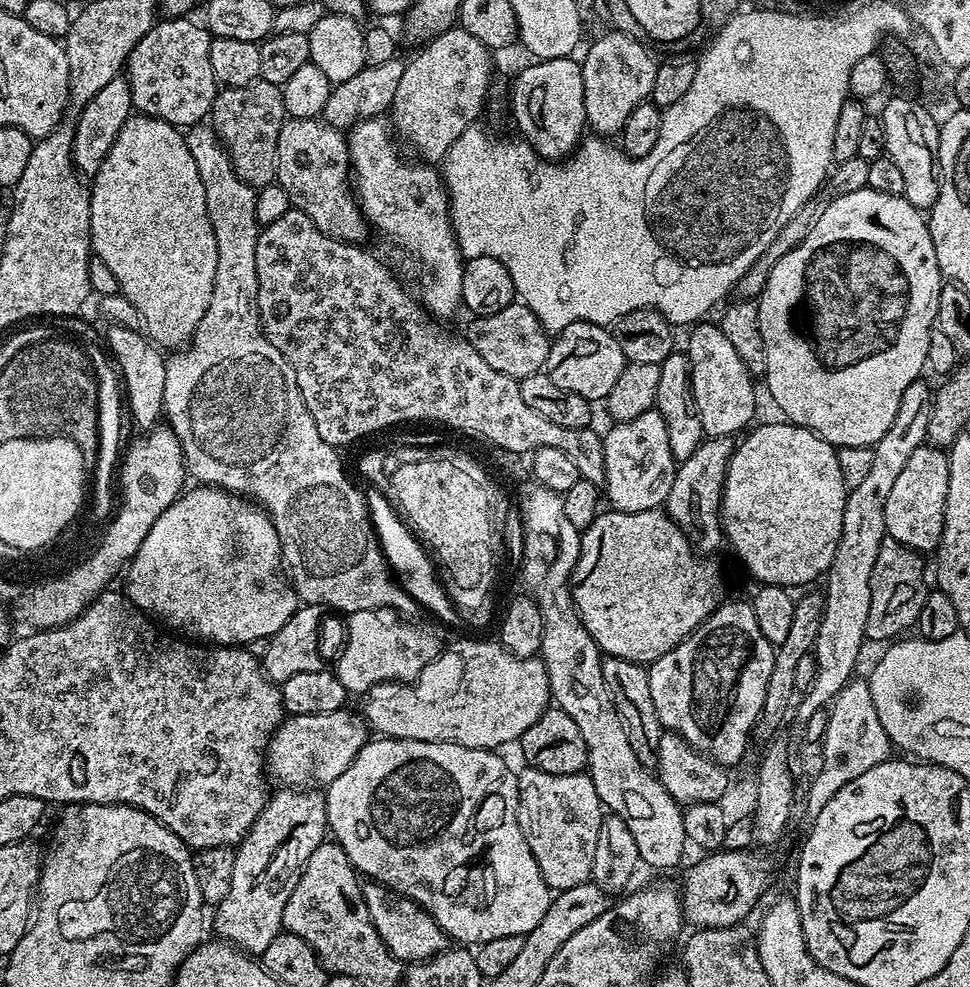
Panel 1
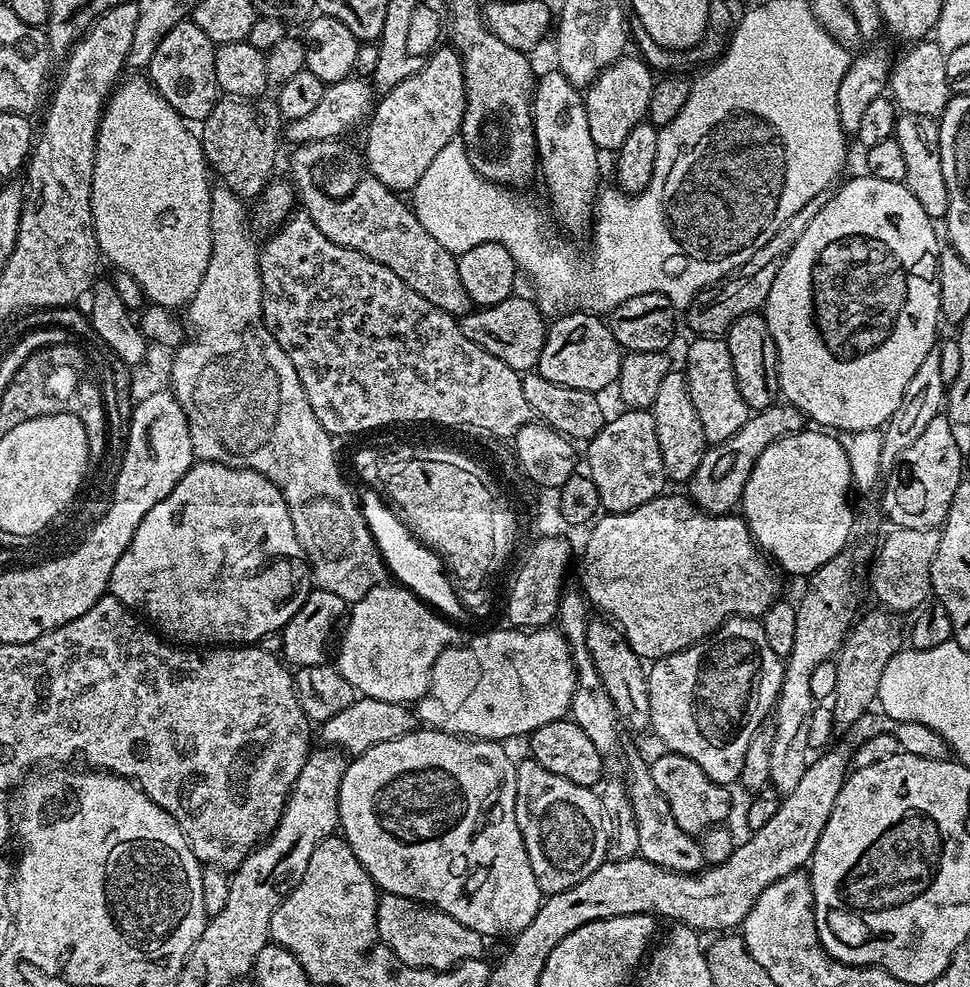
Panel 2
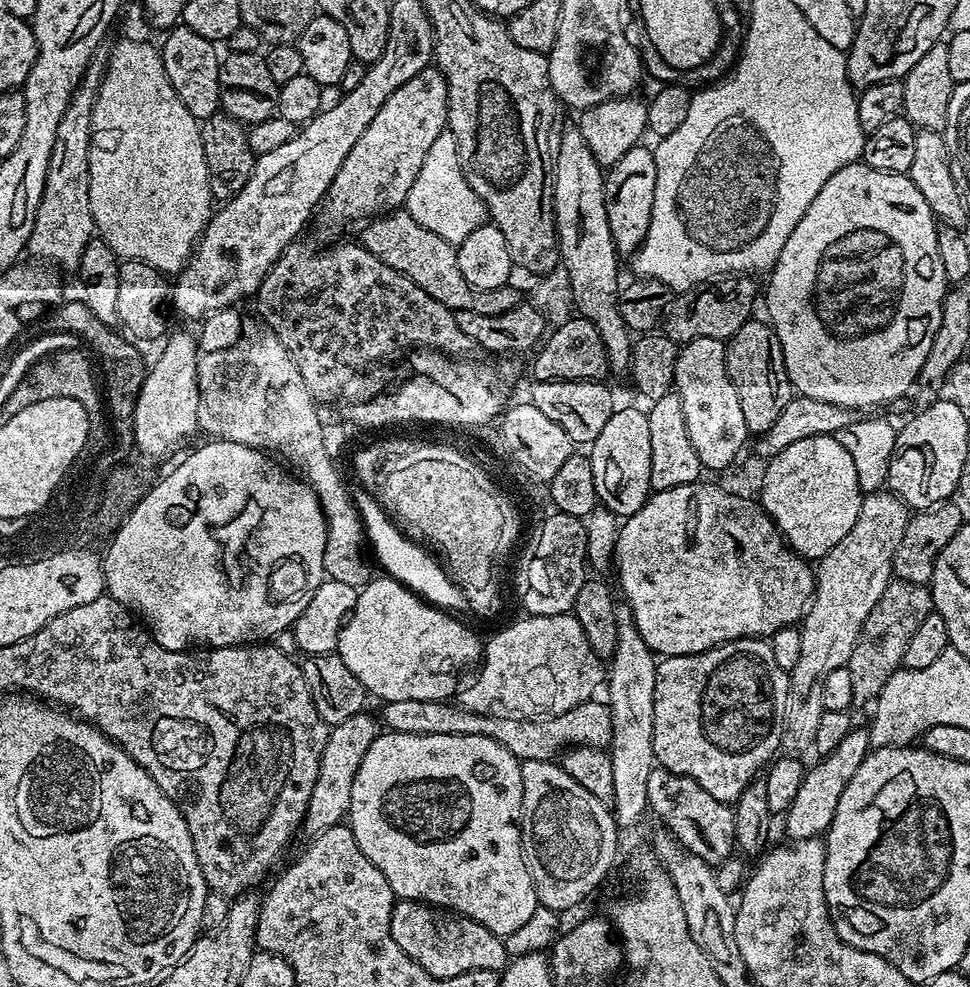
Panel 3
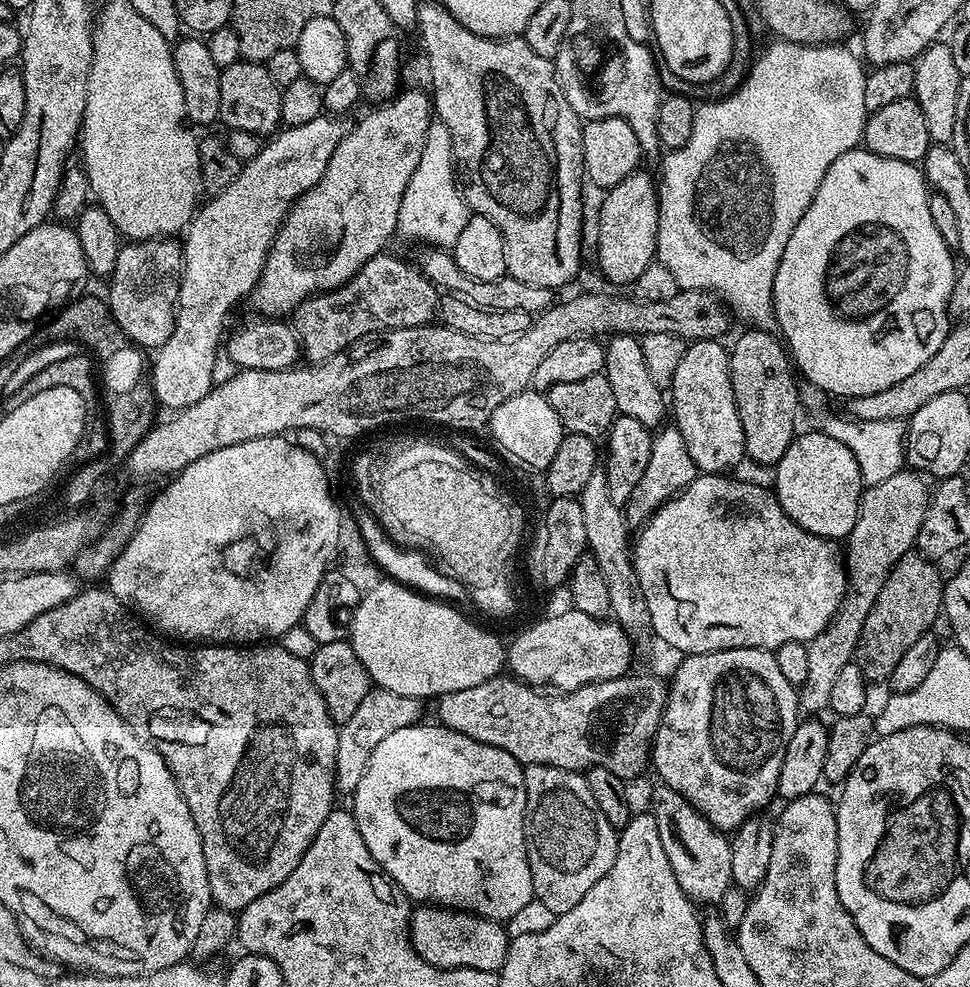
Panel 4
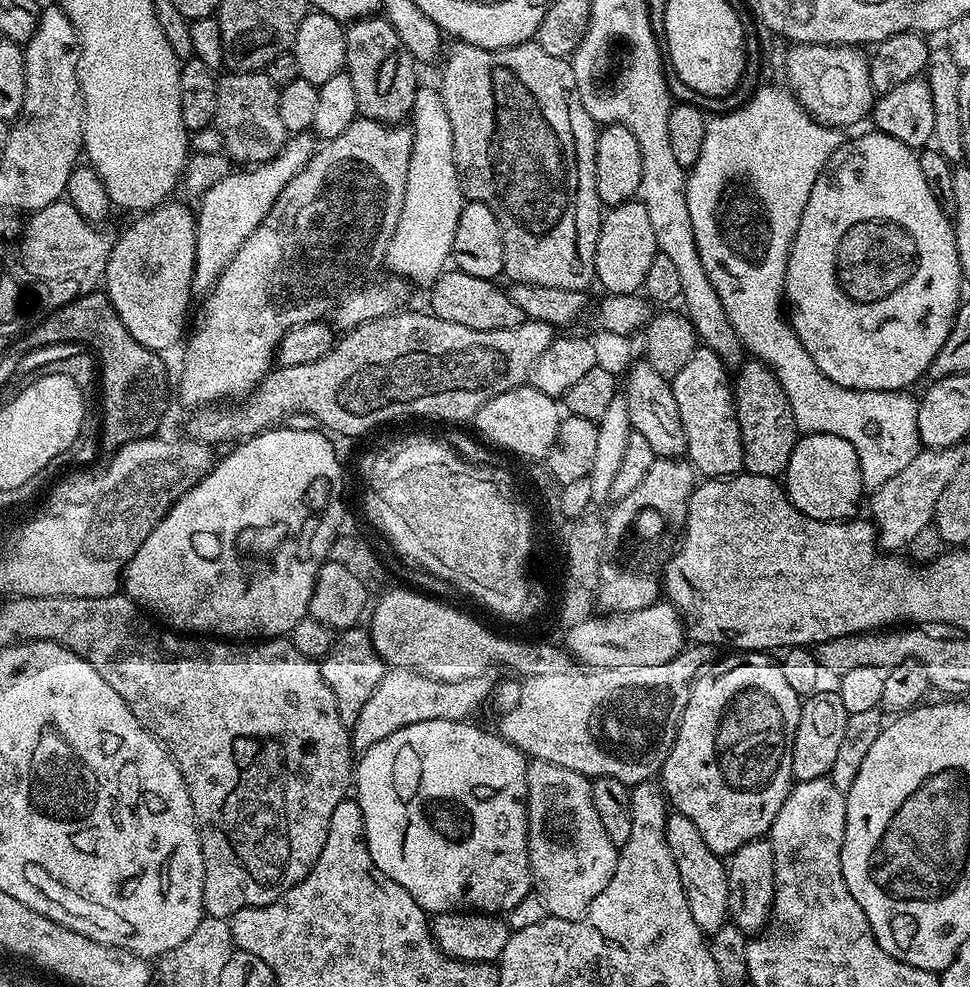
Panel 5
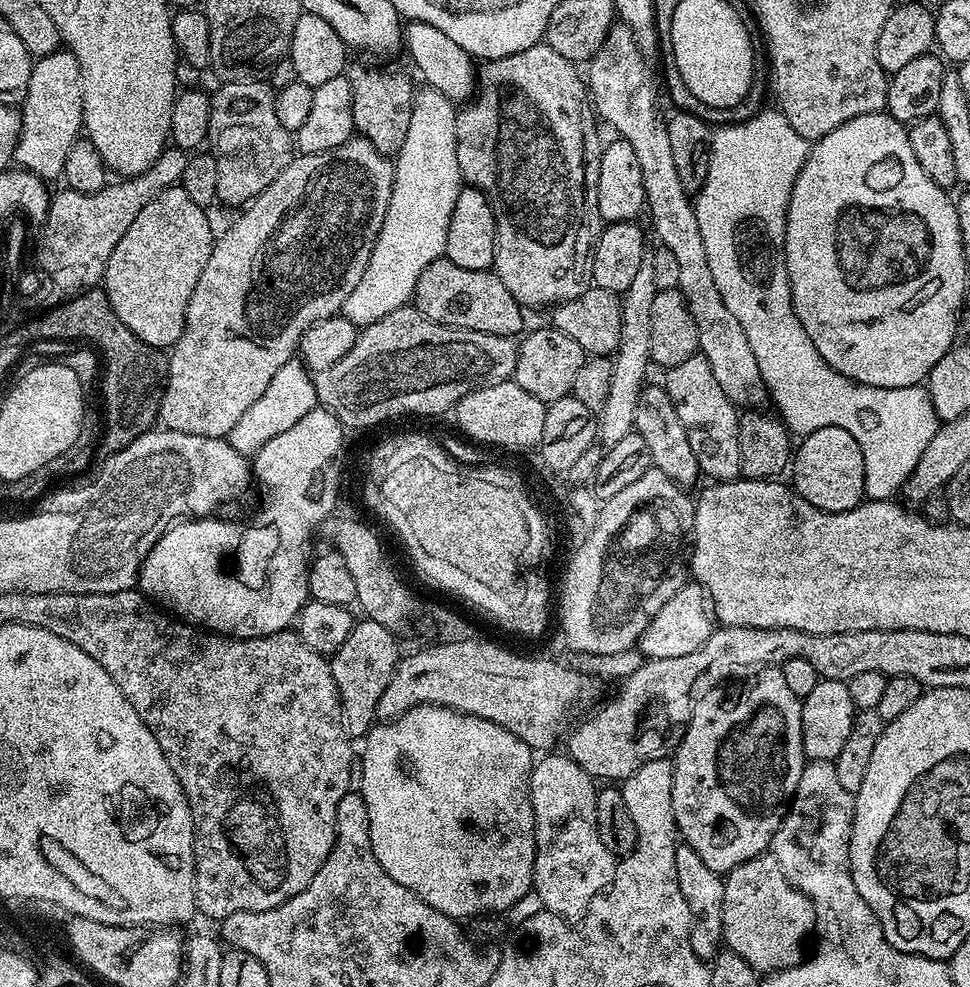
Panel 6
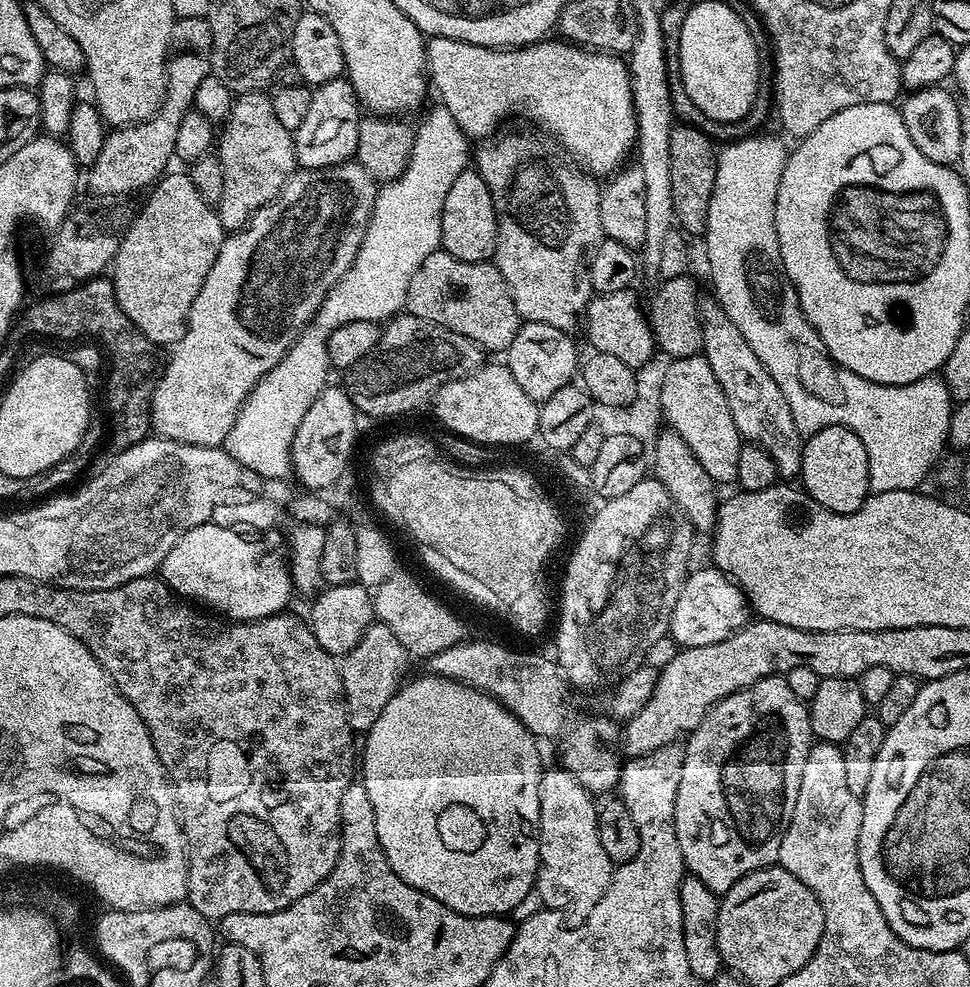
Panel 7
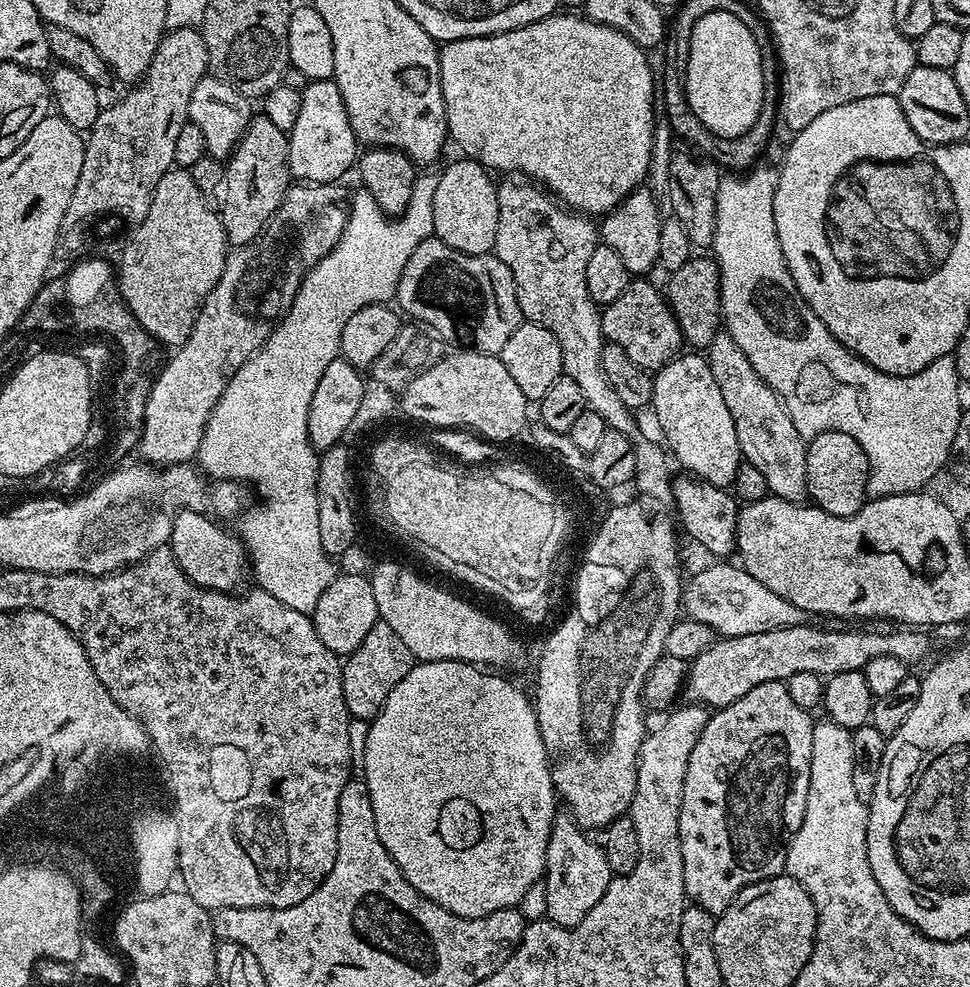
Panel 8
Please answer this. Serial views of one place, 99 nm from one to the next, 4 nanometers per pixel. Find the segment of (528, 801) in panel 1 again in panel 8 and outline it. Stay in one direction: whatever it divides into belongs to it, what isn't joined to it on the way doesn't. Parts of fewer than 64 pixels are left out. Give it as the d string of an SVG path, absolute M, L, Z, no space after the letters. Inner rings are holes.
M568 814L557 815L550 830L542 879L546 886L547 919L560 928L578 926L602 902L602 894L606 894L613 878L603 847L588 836L591 835Z

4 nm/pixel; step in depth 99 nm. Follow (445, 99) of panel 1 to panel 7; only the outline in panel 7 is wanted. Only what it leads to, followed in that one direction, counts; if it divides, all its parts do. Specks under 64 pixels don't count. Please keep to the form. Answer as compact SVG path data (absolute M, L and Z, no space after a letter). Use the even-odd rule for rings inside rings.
M355 159L325 168L300 168L288 177L279 194L266 206L259 208L243 228L225 235L222 246L218 250L218 258L214 258L214 266L210 266L210 274L206 274L206 282L202 282L202 290L198 290L198 298L194 298L194 306L190 306L186 334L182 334L182 338L171 349L172 357L170 355L167 357L164 372L154 390L151 431L157 437L194 446L218 448L223 445L234 426L240 407L244 405L244 399L252 393L256 383L288 353L290 346L298 339L304 327L316 317L316 311L322 306L326 294L340 281L342 274L350 270L362 244L366 226L370 222L377 191L377 180L370 174L366 174L366 170L362 170L362 166L356 163Z

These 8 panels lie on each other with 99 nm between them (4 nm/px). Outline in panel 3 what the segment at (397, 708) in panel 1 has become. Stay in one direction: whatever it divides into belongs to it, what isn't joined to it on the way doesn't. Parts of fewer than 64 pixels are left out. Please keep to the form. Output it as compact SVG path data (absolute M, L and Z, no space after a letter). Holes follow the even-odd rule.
M525 615L523 619L486 640L476 677L459 689L458 700L463 707L491 713L501 704L505 713L543 718L566 714L566 710L593 699L599 688L601 691L606 680L605 661L590 646L586 630L575 615Z

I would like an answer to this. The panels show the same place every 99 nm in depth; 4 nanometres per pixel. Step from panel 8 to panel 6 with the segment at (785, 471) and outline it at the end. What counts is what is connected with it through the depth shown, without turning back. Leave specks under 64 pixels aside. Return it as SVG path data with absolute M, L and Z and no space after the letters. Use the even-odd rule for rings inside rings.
M623 22L613 23L612 28L608 32L608 37L602 42L602 46L597 52L592 55L592 59L587 61L586 64L586 87L590 97L591 107L594 109L595 115L601 121L604 120L613 128L615 135L619 139L630 142L630 146L634 146L634 154L638 154L638 162L642 165L642 178L646 186L646 198L648 203L646 205L647 215L652 215L652 226L656 230L656 236L659 243L666 249L674 254L674 258L678 261L678 288L683 296L686 298L686 306L690 310L690 314L694 318L694 326L698 326L698 342L700 343L698 352L706 358L706 362L710 362L710 370L714 370L714 378L718 382L718 386L722 386L722 391L726 393L726 398L730 398L730 402L735 404L737 409L740 410L756 410L761 407L760 404L763 400L769 399L768 388L764 384L762 378L762 370L758 370L758 361L754 358L754 350L750 350L750 341L746 339L746 334L742 331L742 326L738 322L738 318L734 318L734 314L730 314L730 309L726 306L726 302L722 302L722 294L718 294L718 286L714 286L714 274L710 274L710 262L706 262L706 242L702 242L702 230L698 230L698 218L696 217L696 209L694 207L693 199L690 194L685 191L682 186L682 180L678 178L678 170L674 167L674 154L670 154L670 138L668 137L667 123L662 119L660 120L660 112L656 109L656 88L652 85L652 76L648 73L648 64L646 61L645 53L641 52L639 46L636 45L636 39L631 30Z

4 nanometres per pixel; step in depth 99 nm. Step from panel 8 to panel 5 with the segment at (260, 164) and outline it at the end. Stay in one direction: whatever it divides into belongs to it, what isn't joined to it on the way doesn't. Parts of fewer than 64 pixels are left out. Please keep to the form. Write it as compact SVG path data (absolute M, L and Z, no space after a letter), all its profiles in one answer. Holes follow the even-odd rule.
M267 71L234 72L221 75L216 81L218 110L214 127L224 139L223 151L240 166L255 166L273 160L285 144L290 133L278 118L278 94L280 89L270 82Z

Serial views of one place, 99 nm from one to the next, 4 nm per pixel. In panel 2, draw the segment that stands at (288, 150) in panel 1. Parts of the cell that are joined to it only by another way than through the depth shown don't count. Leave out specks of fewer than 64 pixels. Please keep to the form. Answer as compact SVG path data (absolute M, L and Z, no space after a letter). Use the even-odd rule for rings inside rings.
M343 139L335 140L312 140L309 144L298 144L291 149L292 157L288 160L288 172L290 183L294 189L295 199L299 207L330 238L330 242L338 242L338 246L346 246L350 250L358 250L358 254L366 254L366 258L374 258L374 262L382 262L386 270L394 270L410 290L422 294L426 302L434 302L438 310L446 310L454 317L465 316L467 312L473 311L472 299L466 294L466 286L462 286L462 278L458 278L457 257L450 254L450 250L442 250L442 246L418 222L416 213L412 211L407 203L404 204L399 195L391 188L386 187L382 182L370 174L364 174L361 180L356 180L359 174L362 156L359 151L344 145ZM336 176L336 192L340 196L335 196L332 192L327 192L323 184L328 184Z

